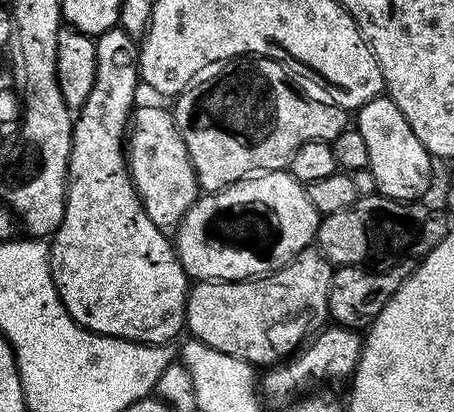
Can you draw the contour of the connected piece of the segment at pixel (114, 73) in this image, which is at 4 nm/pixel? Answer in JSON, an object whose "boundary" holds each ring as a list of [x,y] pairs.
{"boundary":[[[119,26],[106,30],[106,34],[95,37],[96,49],[98,50],[98,74],[94,78],[94,90],[90,90],[90,98],[75,113],[72,125],[72,149],[70,150],[70,162],[68,163],[68,193],[64,199],[64,217],[58,226],[58,230],[51,237],[50,270],[54,278],[54,286],[60,295],[60,301],[66,306],[70,318],[74,318],[76,324],[81,324],[86,330],[96,332],[100,336],[113,336],[129,340],[135,344],[154,344],[157,346],[168,346],[172,339],[181,331],[185,331],[186,325],[184,315],[188,305],[188,294],[190,291],[190,278],[185,274],[184,268],[180,265],[180,260],[176,256],[176,249],[173,241],[154,222],[150,222],[150,214],[140,201],[140,195],[136,193],[135,186],[132,185],[132,176],[128,173],[128,157],[126,155],[126,133],[130,127],[130,121],[134,109],[137,107],[136,87],[141,87],[142,81],[139,74],[140,49],[137,37],[129,34],[125,28]]]}

